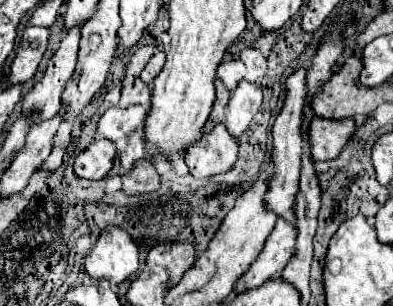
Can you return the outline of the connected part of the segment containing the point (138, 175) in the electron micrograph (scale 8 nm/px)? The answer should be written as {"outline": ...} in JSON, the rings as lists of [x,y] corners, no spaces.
{"outline":[[[149,160],[137,162],[129,172],[121,176],[121,190],[127,196],[155,192],[157,188],[159,188],[159,174],[153,168],[153,164],[149,164]]]}

